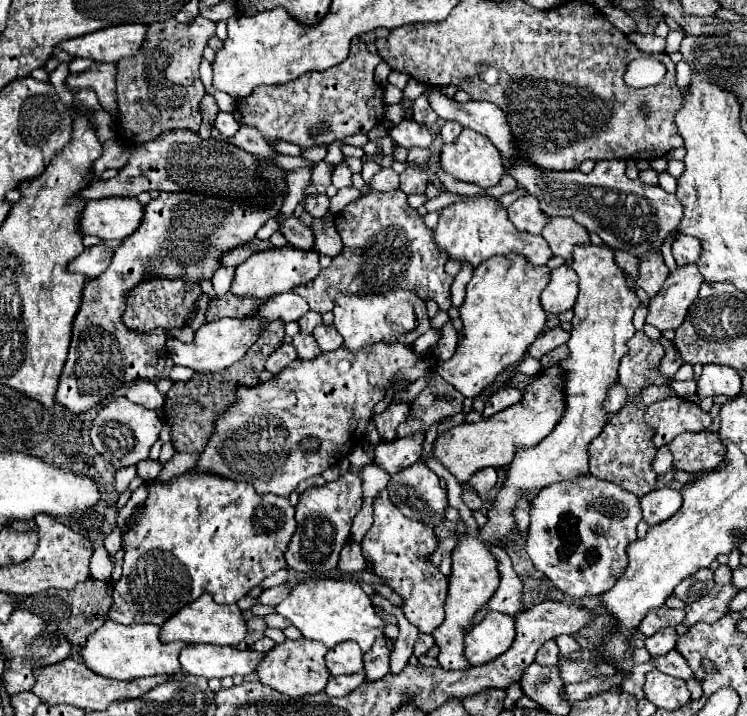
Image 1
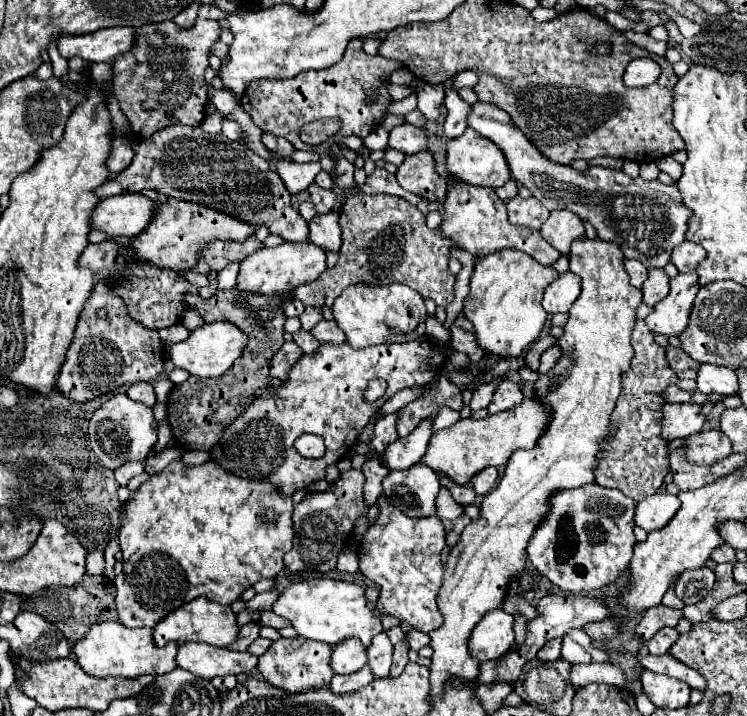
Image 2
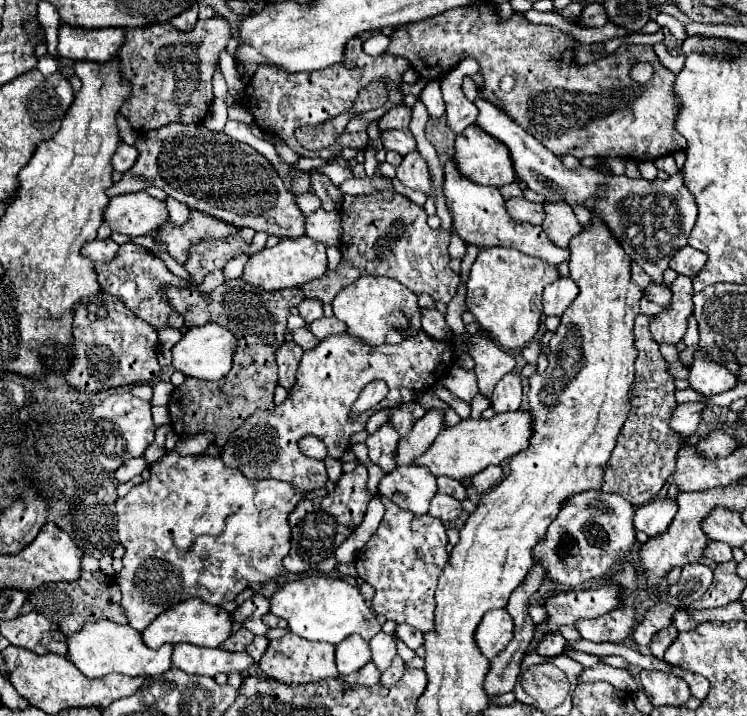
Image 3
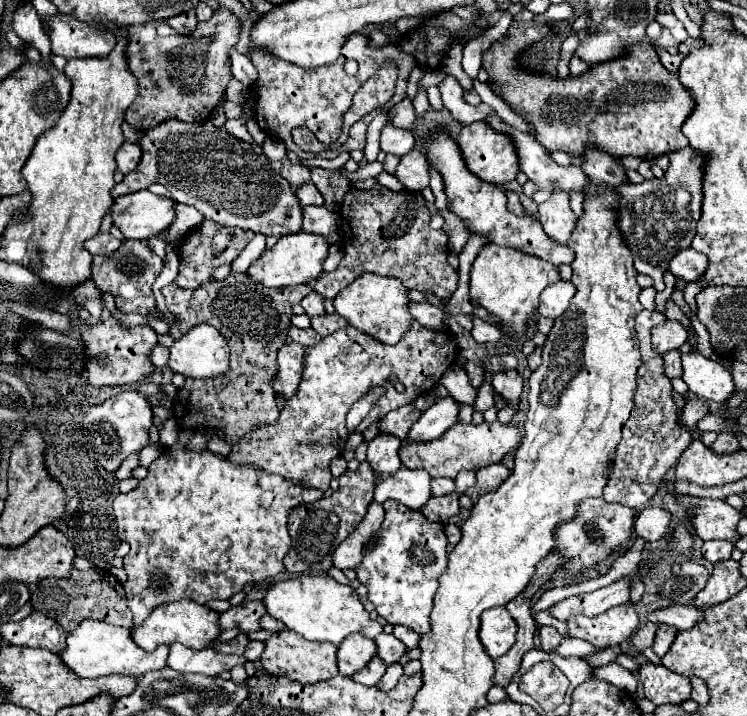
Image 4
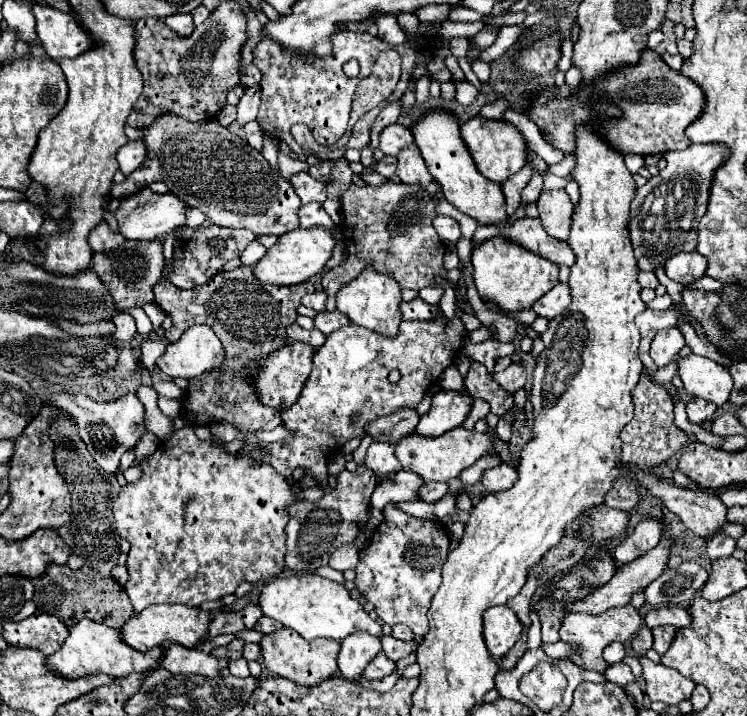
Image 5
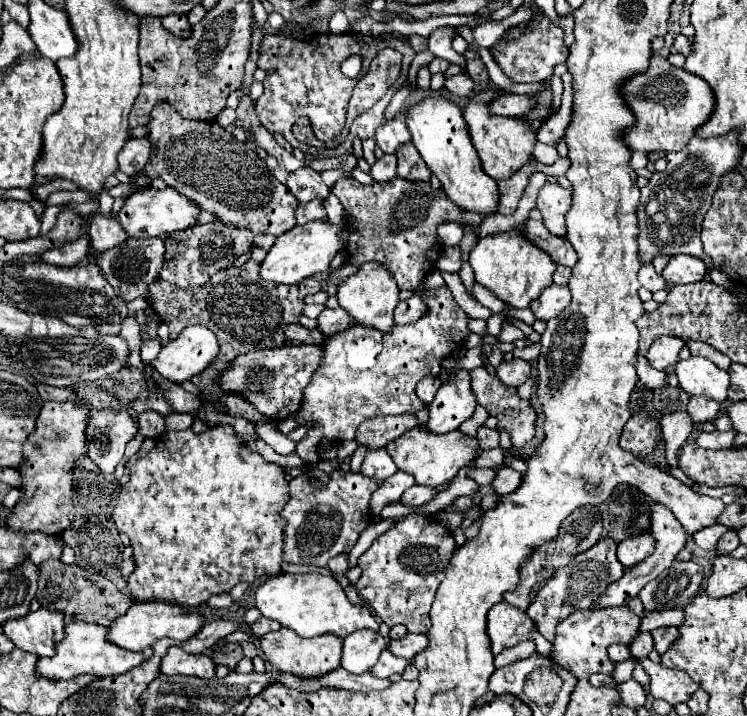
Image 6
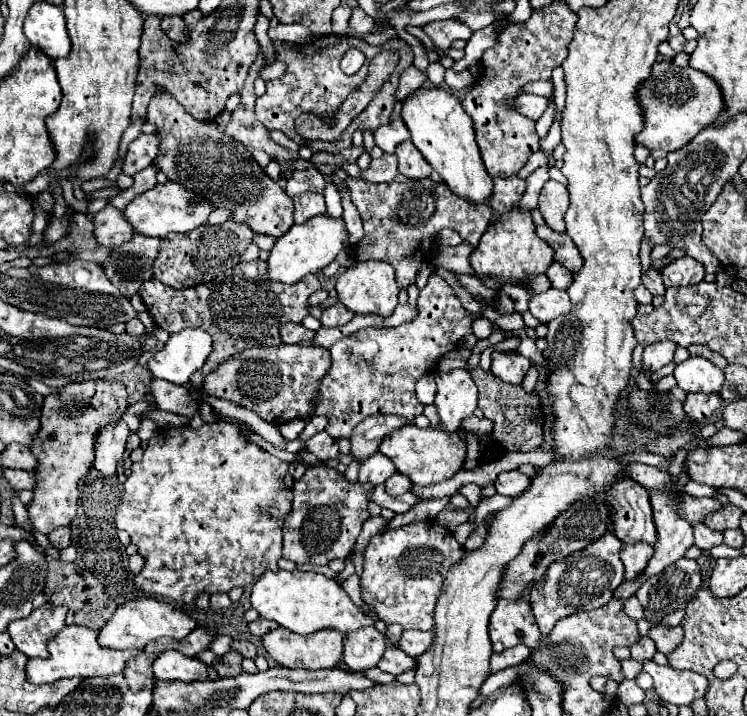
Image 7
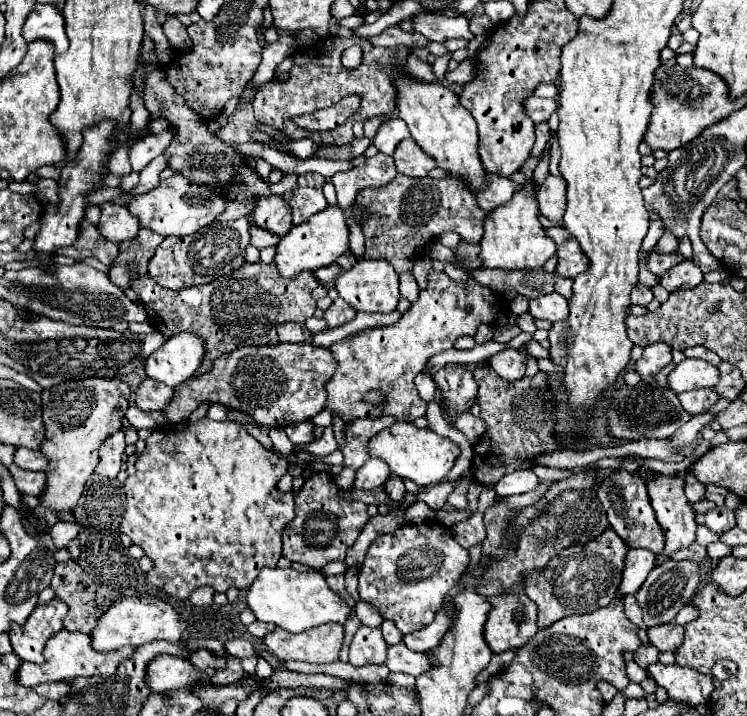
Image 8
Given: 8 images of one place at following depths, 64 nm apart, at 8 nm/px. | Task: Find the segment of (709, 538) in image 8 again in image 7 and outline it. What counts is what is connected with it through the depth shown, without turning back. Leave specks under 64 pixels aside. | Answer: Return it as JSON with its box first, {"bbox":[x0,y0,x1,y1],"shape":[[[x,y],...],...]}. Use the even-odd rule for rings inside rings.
{"bbox":[694,524,722,550],"shape":[[[698,524],[694,526],[694,546],[698,546],[700,550],[710,550],[718,544],[722,544],[722,532],[720,530],[712,530],[706,524]]]}

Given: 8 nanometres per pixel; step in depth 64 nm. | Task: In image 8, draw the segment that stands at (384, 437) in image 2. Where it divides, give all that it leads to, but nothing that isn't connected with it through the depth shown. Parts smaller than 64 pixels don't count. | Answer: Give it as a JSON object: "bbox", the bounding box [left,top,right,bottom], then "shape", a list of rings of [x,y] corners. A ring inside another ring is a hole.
{"bbox":[354,458,390,490],"shape":[[[370,458],[362,468],[356,470],[354,488],[374,490],[374,488],[382,486],[382,484],[388,480],[388,476],[390,476],[390,472],[388,472],[388,464],[384,464],[384,460]]]}

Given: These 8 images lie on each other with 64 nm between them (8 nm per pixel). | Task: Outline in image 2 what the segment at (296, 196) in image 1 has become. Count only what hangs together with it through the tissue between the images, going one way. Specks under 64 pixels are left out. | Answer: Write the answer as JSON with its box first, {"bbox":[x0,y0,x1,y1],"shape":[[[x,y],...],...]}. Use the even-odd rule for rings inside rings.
{"bbox":[276,162,322,198],"shape":[[[276,162],[276,170],[286,184],[292,198],[296,198],[300,192],[304,192],[316,178],[316,174],[322,170],[318,162],[310,164],[296,164],[296,162]]]}

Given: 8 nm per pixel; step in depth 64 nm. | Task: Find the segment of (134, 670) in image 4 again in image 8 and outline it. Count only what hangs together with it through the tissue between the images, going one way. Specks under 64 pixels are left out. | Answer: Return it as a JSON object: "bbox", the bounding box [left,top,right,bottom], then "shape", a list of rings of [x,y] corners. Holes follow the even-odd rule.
{"bbox":[18,628,120,686],"shape":[[[66,628],[50,638],[44,648],[44,664],[22,662],[18,670],[18,680],[24,686],[38,686],[44,682],[72,680],[76,676],[112,676],[120,666],[120,652],[96,652],[91,646],[91,637],[82,632],[68,632]]]}

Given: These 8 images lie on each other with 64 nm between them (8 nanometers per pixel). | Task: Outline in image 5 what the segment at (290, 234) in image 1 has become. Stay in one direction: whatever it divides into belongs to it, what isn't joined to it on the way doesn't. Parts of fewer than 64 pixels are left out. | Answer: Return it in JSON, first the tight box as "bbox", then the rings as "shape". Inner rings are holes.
{"bbox":[112,114,302,236],"shape":[[[164,114],[152,128],[144,130],[142,140],[148,152],[144,164],[128,174],[122,184],[112,186],[112,198],[130,196],[152,182],[164,182],[174,196],[202,210],[218,226],[248,228],[256,236],[282,236],[300,226],[298,210],[302,202],[292,184],[278,176],[258,150],[216,120],[188,122],[176,114]]]}

